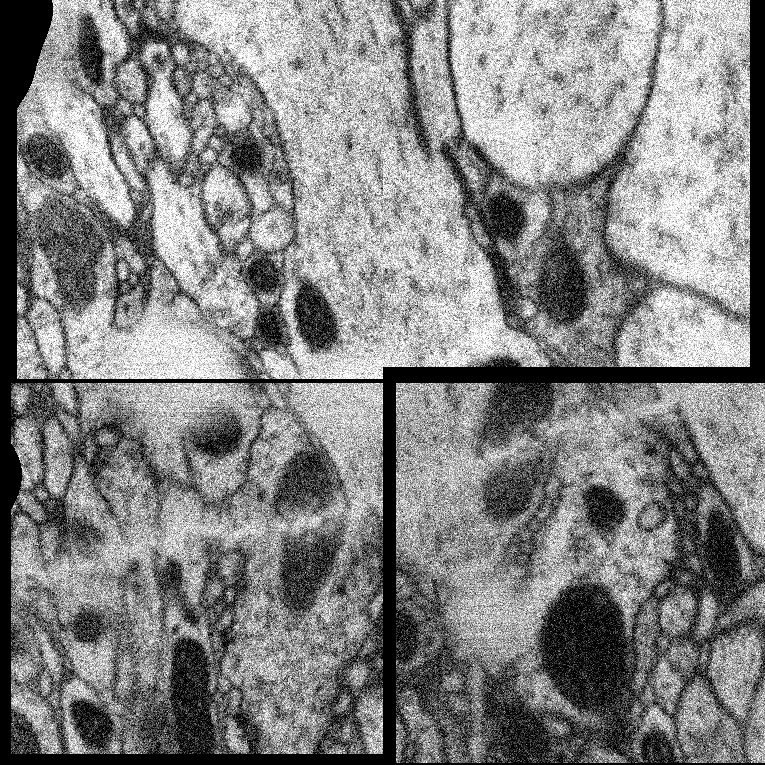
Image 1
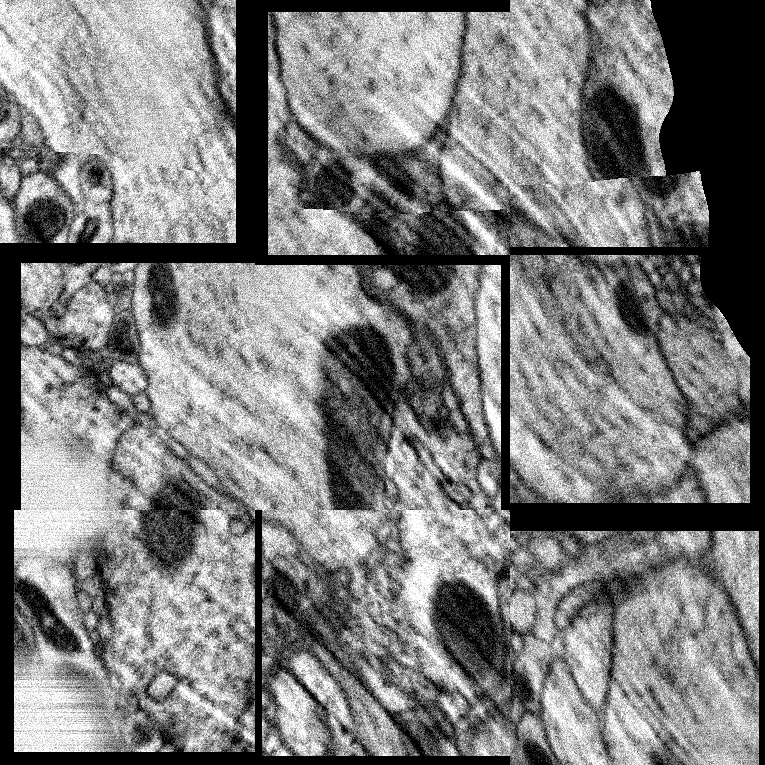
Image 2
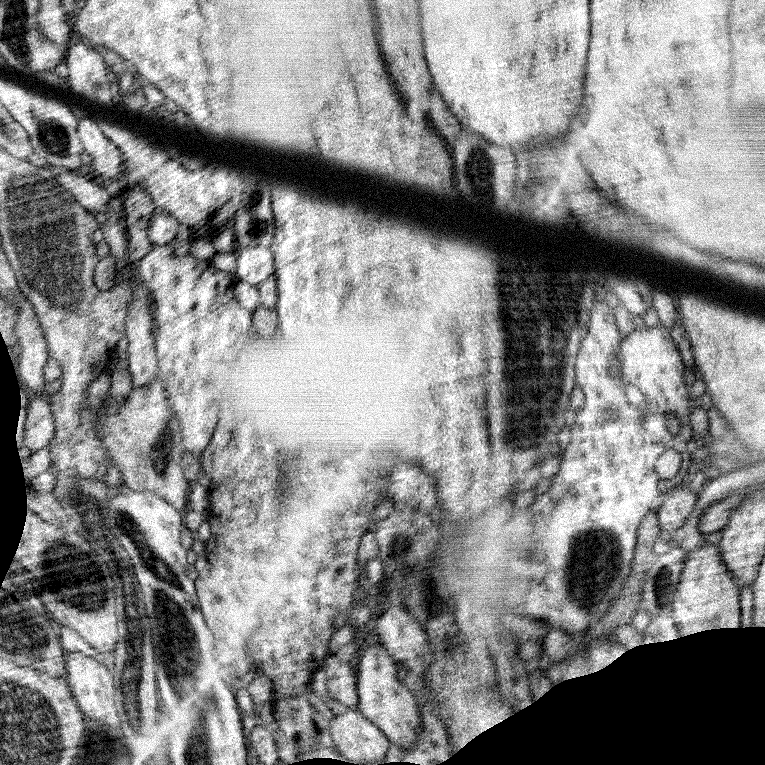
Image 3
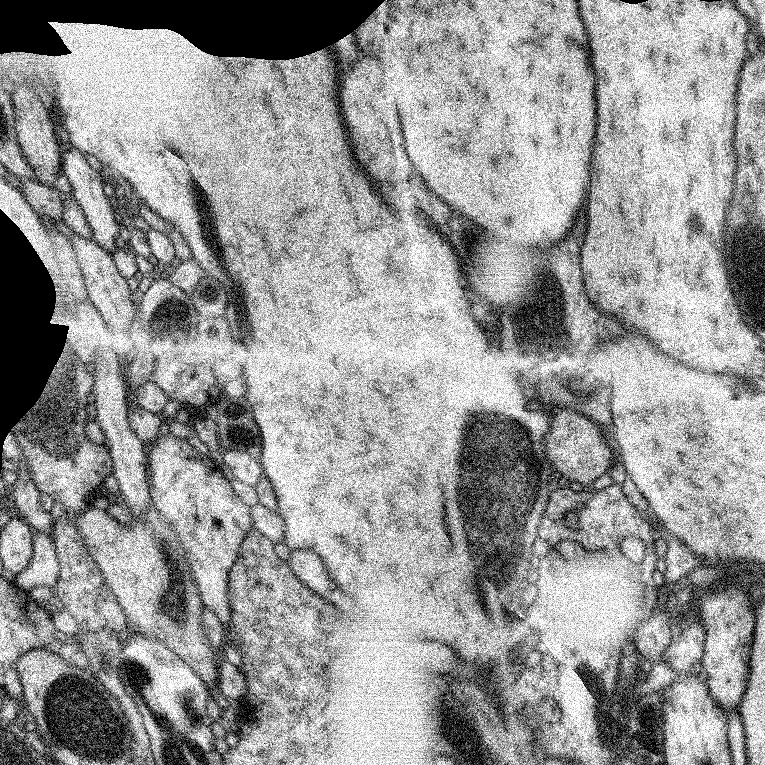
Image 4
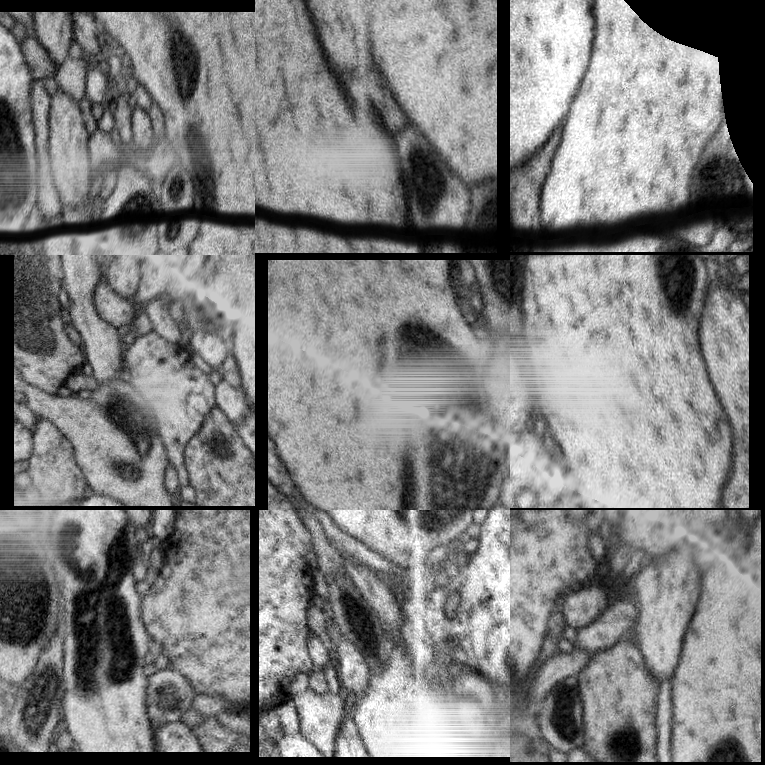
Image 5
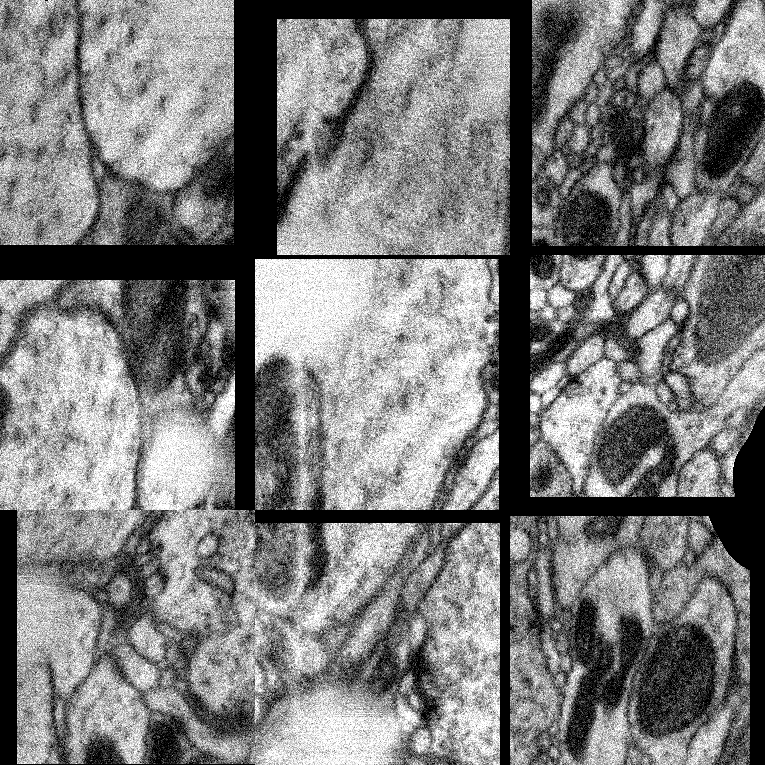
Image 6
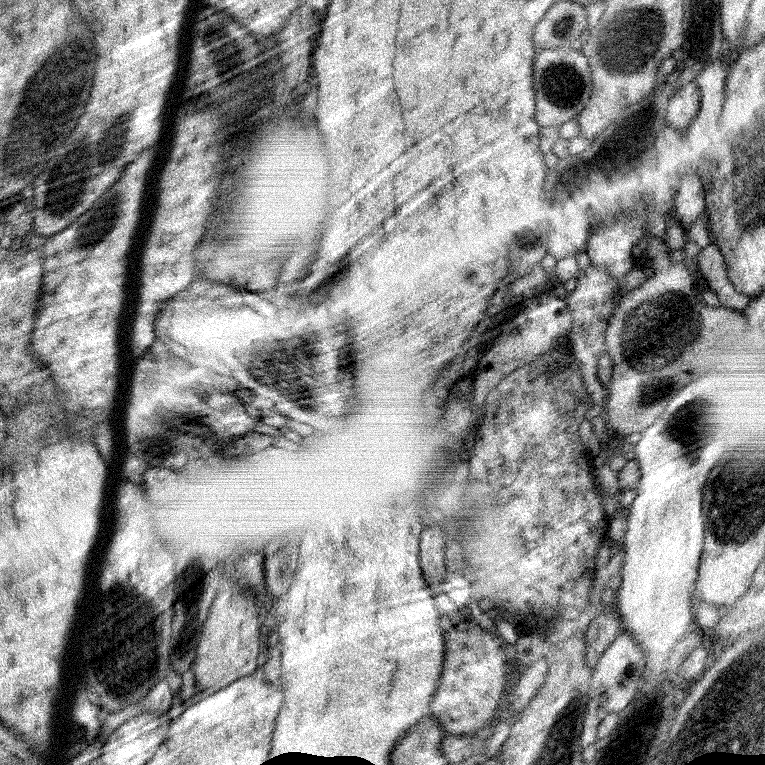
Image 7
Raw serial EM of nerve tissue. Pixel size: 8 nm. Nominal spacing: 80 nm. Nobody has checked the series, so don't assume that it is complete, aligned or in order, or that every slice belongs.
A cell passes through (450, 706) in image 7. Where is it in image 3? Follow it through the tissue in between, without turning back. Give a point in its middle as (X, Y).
(342, 684)

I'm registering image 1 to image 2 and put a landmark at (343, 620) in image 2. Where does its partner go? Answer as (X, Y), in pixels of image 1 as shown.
(455, 657)

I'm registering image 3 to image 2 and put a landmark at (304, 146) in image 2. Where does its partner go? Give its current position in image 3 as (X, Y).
(452, 136)

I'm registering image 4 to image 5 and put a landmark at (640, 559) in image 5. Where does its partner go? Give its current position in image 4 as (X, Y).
(691, 577)

